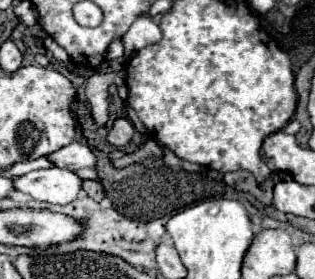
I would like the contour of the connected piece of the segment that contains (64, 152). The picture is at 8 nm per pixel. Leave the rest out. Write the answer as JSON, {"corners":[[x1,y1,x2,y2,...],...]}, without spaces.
{"corners":[[72,142,72,144,48,154,48,160,54,166,66,168,66,170,78,170,78,168,86,168,86,166,96,164,94,152,86,144,80,144,80,142]]}

